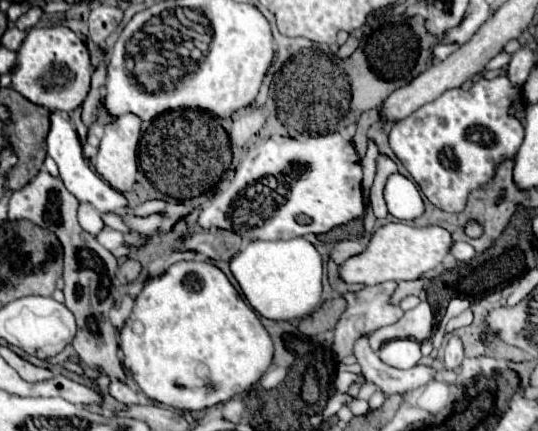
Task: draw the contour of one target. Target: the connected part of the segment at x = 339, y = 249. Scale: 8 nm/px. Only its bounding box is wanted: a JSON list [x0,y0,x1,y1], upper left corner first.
[331,240,363,264]

